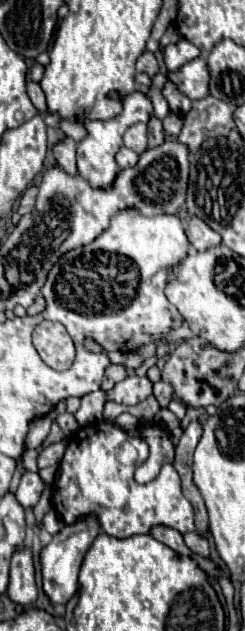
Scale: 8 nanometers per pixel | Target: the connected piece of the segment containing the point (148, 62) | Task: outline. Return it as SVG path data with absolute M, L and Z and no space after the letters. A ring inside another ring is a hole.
M145 50L145 52L139 56L139 60L137 60L135 68L137 68L137 72L145 72L145 74L153 76L153 74L157 74L157 70L159 70L159 64L157 64L155 56L153 56L151 52L147 52L147 50Z

